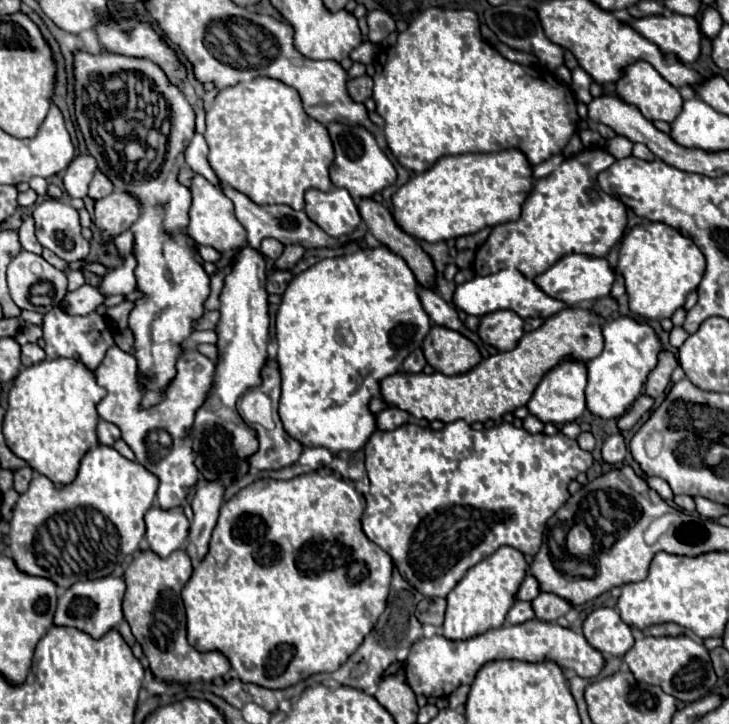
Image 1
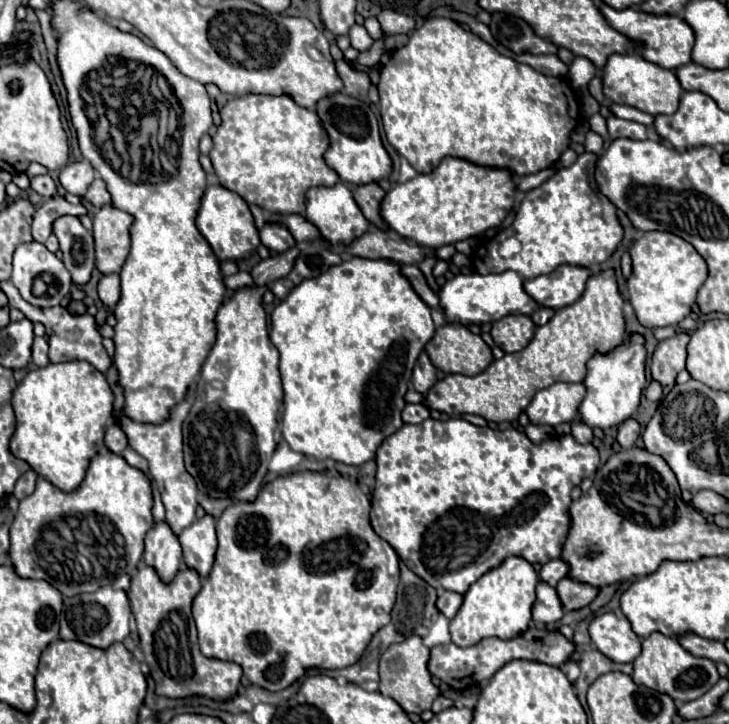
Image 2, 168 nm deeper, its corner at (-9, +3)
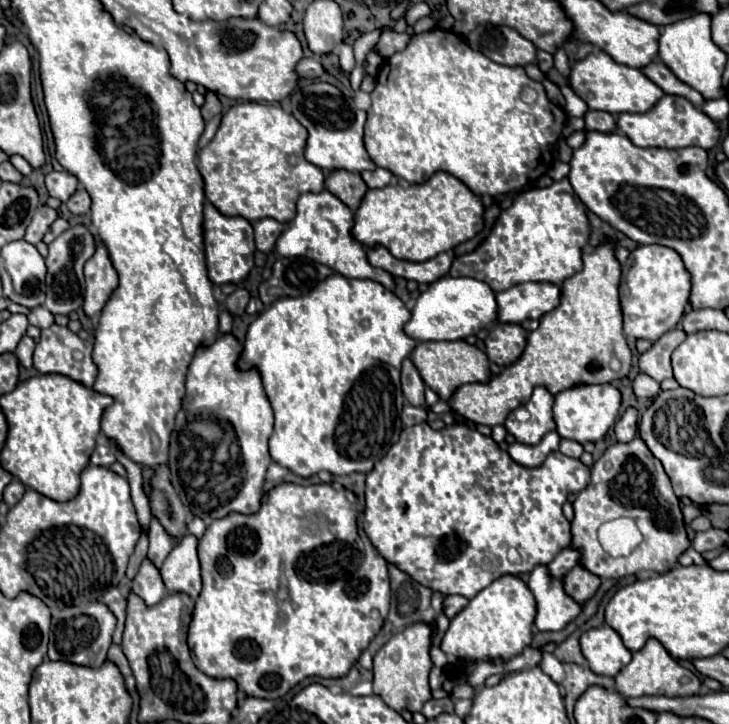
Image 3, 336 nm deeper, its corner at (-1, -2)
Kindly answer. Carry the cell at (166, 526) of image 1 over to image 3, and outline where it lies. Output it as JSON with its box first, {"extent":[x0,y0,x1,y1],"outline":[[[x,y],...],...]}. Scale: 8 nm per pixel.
{"extent":[132,560,164,606],"outline":[[[144,560],[134,582],[132,582],[132,592],[144,600],[146,606],[154,606],[162,600],[164,596],[164,582],[158,574],[158,570],[148,562]]]}

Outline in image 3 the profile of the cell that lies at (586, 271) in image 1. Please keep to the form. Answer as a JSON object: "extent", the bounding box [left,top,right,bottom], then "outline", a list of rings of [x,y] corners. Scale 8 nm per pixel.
{"extent":[496,282,560,324],"outline":[[[548,282],[516,284],[504,292],[496,292],[496,322],[520,324],[522,320],[538,320],[542,314],[556,308],[560,288]]]}

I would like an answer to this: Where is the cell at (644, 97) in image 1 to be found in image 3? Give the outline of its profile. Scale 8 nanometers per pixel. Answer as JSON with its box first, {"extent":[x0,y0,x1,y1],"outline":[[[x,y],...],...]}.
{"extent":[568,50,664,114],"outline":[[[602,50],[588,54],[584,60],[572,62],[568,86],[588,104],[590,110],[604,110],[610,114],[622,114],[622,112],[644,114],[664,96],[664,92],[654,82],[648,82],[648,78],[644,78],[640,70],[616,64]]]}

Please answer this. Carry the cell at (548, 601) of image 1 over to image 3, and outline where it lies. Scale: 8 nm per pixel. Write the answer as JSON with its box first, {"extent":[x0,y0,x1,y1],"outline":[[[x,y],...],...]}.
{"extent":[564,566,600,604],"outline":[[[574,566],[566,576],[564,576],[564,590],[580,604],[590,600],[594,592],[600,586],[600,578],[592,572],[588,572],[584,566]]]}

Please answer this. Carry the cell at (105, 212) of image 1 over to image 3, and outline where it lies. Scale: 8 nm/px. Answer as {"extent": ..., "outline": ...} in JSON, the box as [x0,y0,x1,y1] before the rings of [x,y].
{"extent":[82,242,118,318],"outline":[[[100,242],[96,246],[94,256],[86,262],[84,274],[86,274],[86,294],[82,310],[88,318],[94,318],[100,316],[112,292],[118,288],[116,270],[112,262],[108,262],[108,252],[104,250],[104,246],[100,246]]]}

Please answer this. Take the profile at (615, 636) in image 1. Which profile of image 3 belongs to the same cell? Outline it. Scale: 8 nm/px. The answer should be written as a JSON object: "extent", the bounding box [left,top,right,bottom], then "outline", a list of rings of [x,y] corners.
{"extent":[580,628,632,676],"outline":[[[592,628],[580,638],[580,648],[590,664],[590,670],[602,676],[616,676],[632,658],[630,650],[622,644],[622,638],[610,628]]]}

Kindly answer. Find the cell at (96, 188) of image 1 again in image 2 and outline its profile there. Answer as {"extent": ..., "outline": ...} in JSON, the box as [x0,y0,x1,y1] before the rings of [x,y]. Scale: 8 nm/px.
{"extent":[84,177,110,207],"outline":[[[96,177],[94,183],[90,185],[88,193],[84,195],[84,199],[90,201],[94,207],[102,207],[102,205],[110,203],[110,193],[108,193],[108,189],[106,189],[106,183],[104,183],[100,177]]]}

